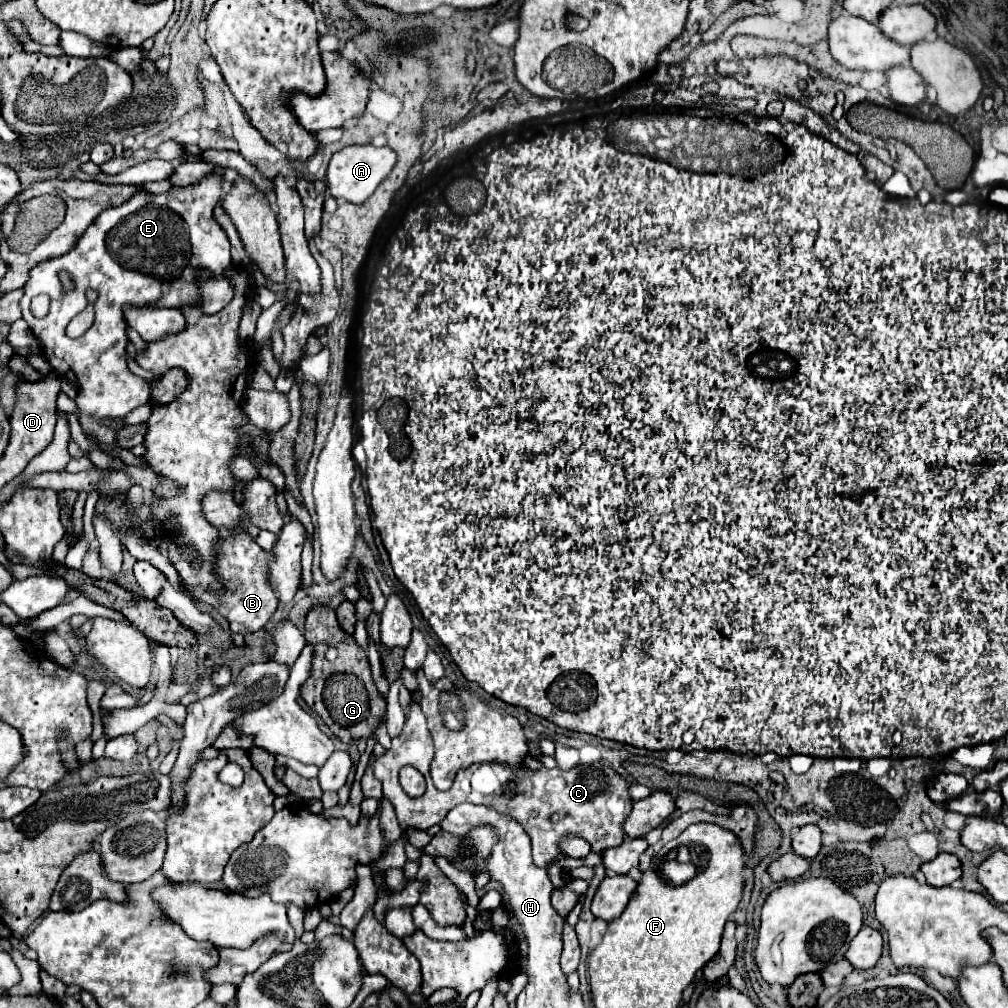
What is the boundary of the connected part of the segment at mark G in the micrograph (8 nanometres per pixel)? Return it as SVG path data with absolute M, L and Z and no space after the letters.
M313 606L305 622L305 638L315 648L313 674L301 686L301 698L311 710L315 710L331 732L343 742L357 738L371 738L385 716L385 698L379 694L367 652L355 644L355 640L339 626L335 610L329 606Z

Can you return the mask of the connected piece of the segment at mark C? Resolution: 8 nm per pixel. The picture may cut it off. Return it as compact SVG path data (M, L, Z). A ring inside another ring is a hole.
M411 702L409 708L405 708L403 732L391 740L391 748L387 750L387 754L377 758L373 766L375 778L383 782L383 796L391 800L397 812L397 820L405 830L427 830L439 824L445 818L445 814L457 804L471 802L497 808L497 812L505 812L505 816L515 818L533 842L533 862L543 870L549 870L549 866L559 856L563 856L563 852L559 852L559 842L561 836L567 834L585 838L593 846L593 852L601 852L605 848L615 848L623 844L625 832L621 832L621 824L625 822L625 816L629 816L633 800L629 796L629 784L625 776L615 772L611 766L579 764L571 770L547 770L545 766L541 766L539 770L531 770L525 764L521 764L517 770L513 770L509 764L485 762L459 770L453 786L441 792L431 782L431 760L432 736L425 726L425 716L419 704ZM405 764L417 768L425 776L427 790L421 798L409 798L397 780L397 774Z

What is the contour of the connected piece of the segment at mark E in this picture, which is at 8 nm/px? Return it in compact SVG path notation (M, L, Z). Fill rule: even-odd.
M217 166L213 176L203 178L195 186L179 188L175 186L167 194L149 194L149 192L139 192L125 204L117 208L107 208L99 214L99 218L89 226L89 230L81 236L81 240L75 244L73 250L67 254L41 262L31 270L31 278L25 284L25 296L21 300L21 310L23 310L23 320L29 324L33 330L33 336L41 340L45 348L53 352L57 360L61 360L69 372L71 372L71 382L77 388L77 398L75 404L79 408L79 424L83 432L97 442L97 446L109 454L111 458L117 458L121 452L117 432L125 428L125 416L143 406L149 404L151 400L151 384L139 376L135 376L129 366L127 366L127 324L123 316L125 306L147 306L147 308L189 308L197 306L205 314L215 314L219 312L231 298L233 298L233 284L227 278L227 274L233 270L231 254L229 254L229 240L223 228L215 222L213 218L213 208L219 202L221 196L221 178L223 168ZM209 270L209 278L201 278L201 272ZM59 272L67 272L73 280L73 290L69 294L63 294L61 282L59 282ZM47 294L51 298L49 304L49 314L45 318L37 318L31 314L31 298ZM87 304L93 304L95 308L95 322L93 328L89 328L83 336L79 338L69 338L65 334L67 324L71 318L75 318L79 312L87 308Z

